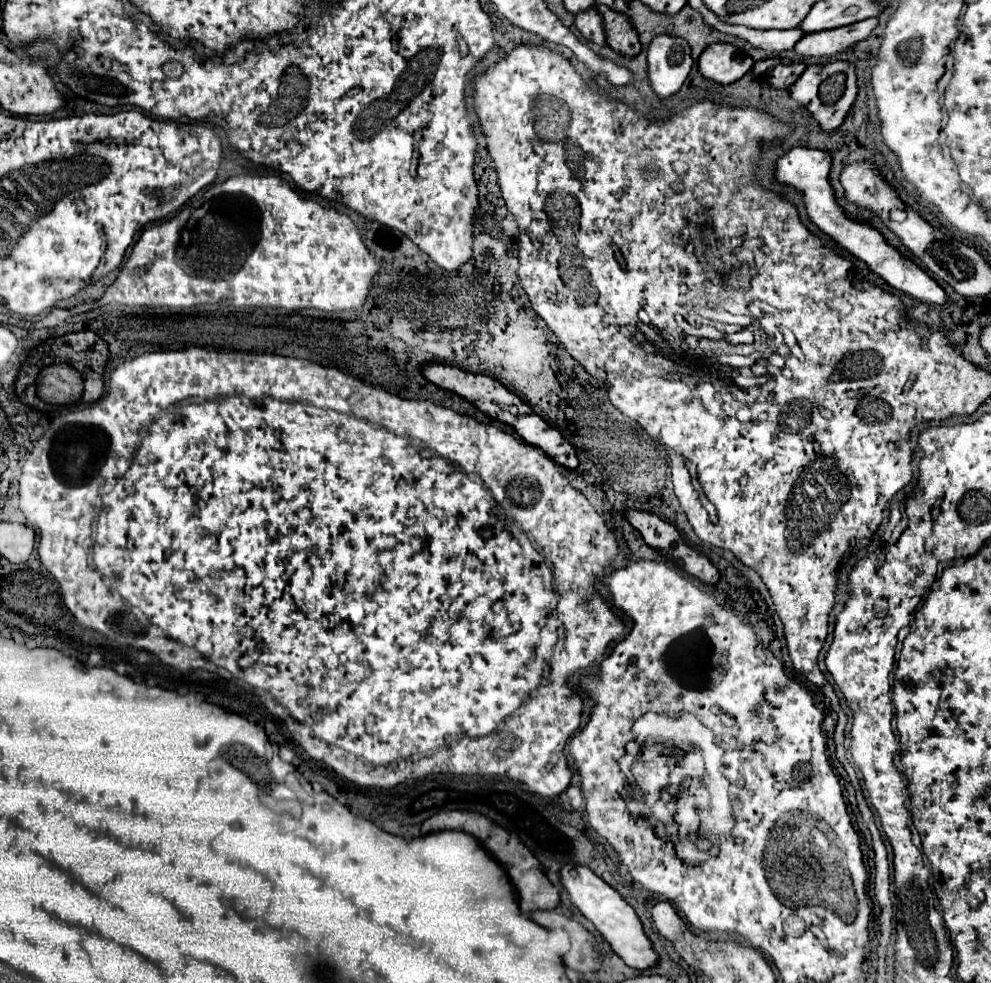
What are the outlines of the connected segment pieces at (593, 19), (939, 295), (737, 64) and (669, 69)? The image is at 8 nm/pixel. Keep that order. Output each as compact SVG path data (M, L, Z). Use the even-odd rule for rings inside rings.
M593 9L585 11L585 13L579 13L575 17L575 27L581 31L581 35L587 39L587 41L593 41L595 45L603 47L605 45L605 31L603 31L603 19L601 15Z
M793 147L775 161L773 175L775 175L775 181L779 181L781 185L787 185L787 187L793 187L803 195L803 203L805 203L809 219L825 235L829 235L841 249L845 249L847 253L851 253L853 257L863 261L869 267L869 271L879 275L889 287L903 291L905 295L909 295L921 303L945 305L947 303L945 291L923 269L919 269L913 261L905 259L903 255L899 255L899 251L895 251L891 245L887 245L883 235L877 229L873 229L867 223L855 223L843 215L843 211L837 207L837 203L833 199L833 189L829 185L829 169L831 169L831 157L825 151Z
M717 43L707 47L699 57L699 73L721 85L731 85L739 81L747 71L751 71L753 59L741 57L731 45Z
M657 35L651 41L647 63L647 77L653 93L659 99L669 99L681 89L691 71L691 49L685 39Z

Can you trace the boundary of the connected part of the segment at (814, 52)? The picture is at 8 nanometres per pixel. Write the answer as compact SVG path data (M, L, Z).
M873 17L873 19L853 23L849 27L837 27L833 31L807 33L795 45L793 51L801 57L831 57L863 41L875 29L875 25L877 25L877 19Z

